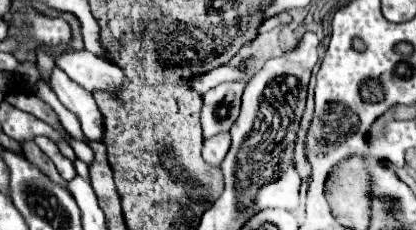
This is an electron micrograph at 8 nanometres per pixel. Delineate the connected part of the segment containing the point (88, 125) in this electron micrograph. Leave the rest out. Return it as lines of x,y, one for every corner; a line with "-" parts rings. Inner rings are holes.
53,68
53,72
47,78
51,90
55,92
55,96
71,110
79,116
81,120
81,128
83,134
89,140
101,140
103,138
103,116
93,100
93,96
89,92
85,92
85,88
77,86
77,82
73,82
61,68

